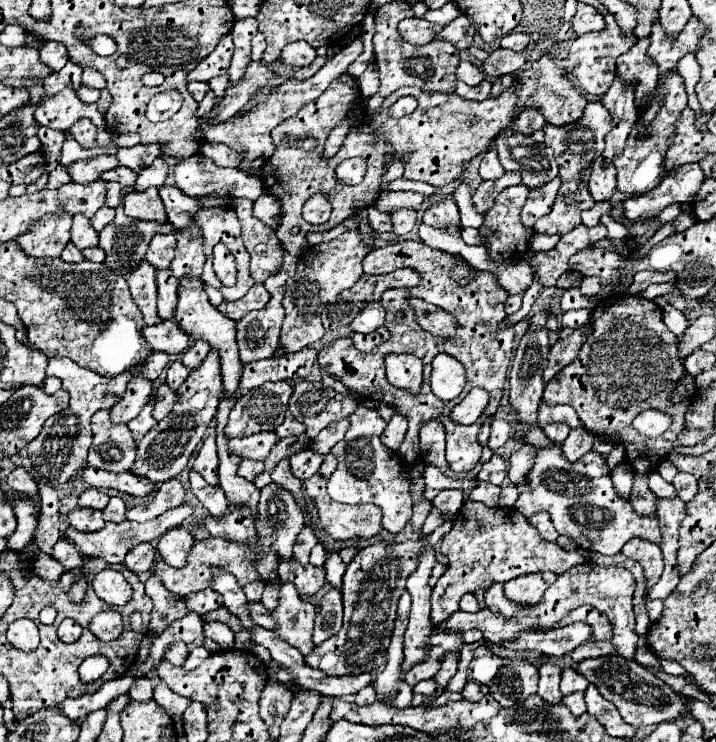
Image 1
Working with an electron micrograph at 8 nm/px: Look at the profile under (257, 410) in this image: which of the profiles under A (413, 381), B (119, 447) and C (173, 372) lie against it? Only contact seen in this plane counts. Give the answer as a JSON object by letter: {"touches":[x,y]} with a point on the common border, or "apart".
{"A":"apart","B":"apart","C":"apart"}

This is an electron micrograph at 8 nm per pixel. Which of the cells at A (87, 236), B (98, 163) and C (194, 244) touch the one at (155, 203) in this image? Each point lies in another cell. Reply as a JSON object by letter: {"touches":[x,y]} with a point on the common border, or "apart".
{"A":"apart","B":"apart","C":"apart"}

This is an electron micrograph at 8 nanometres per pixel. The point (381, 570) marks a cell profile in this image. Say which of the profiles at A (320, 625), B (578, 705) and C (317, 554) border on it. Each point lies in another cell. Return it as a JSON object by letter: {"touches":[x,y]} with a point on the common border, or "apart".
{"A":{"touches":[342,620]},"B":"apart","C":"apart"}

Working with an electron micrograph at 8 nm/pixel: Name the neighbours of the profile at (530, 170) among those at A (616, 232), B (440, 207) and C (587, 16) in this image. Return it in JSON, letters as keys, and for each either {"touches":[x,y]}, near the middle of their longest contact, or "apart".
{"A":"apart","B":"apart","C":"apart"}

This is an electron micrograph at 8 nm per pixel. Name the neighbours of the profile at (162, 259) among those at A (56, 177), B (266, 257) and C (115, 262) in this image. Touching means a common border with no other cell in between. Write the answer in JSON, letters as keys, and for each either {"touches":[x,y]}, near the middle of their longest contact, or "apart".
{"A":"apart","B":"apart","C":{"touches":[152,237]}}

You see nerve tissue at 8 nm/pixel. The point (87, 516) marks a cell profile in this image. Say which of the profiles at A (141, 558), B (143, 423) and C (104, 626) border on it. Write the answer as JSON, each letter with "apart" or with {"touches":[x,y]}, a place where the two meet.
{"A":"apart","B":"apart","C":"apart"}

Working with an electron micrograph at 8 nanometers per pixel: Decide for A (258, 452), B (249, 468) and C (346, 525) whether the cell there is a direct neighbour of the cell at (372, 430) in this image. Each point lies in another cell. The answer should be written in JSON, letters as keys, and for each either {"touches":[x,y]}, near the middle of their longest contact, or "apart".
{"A":"apart","B":"apart","C":{"touches":[348,503]}}

